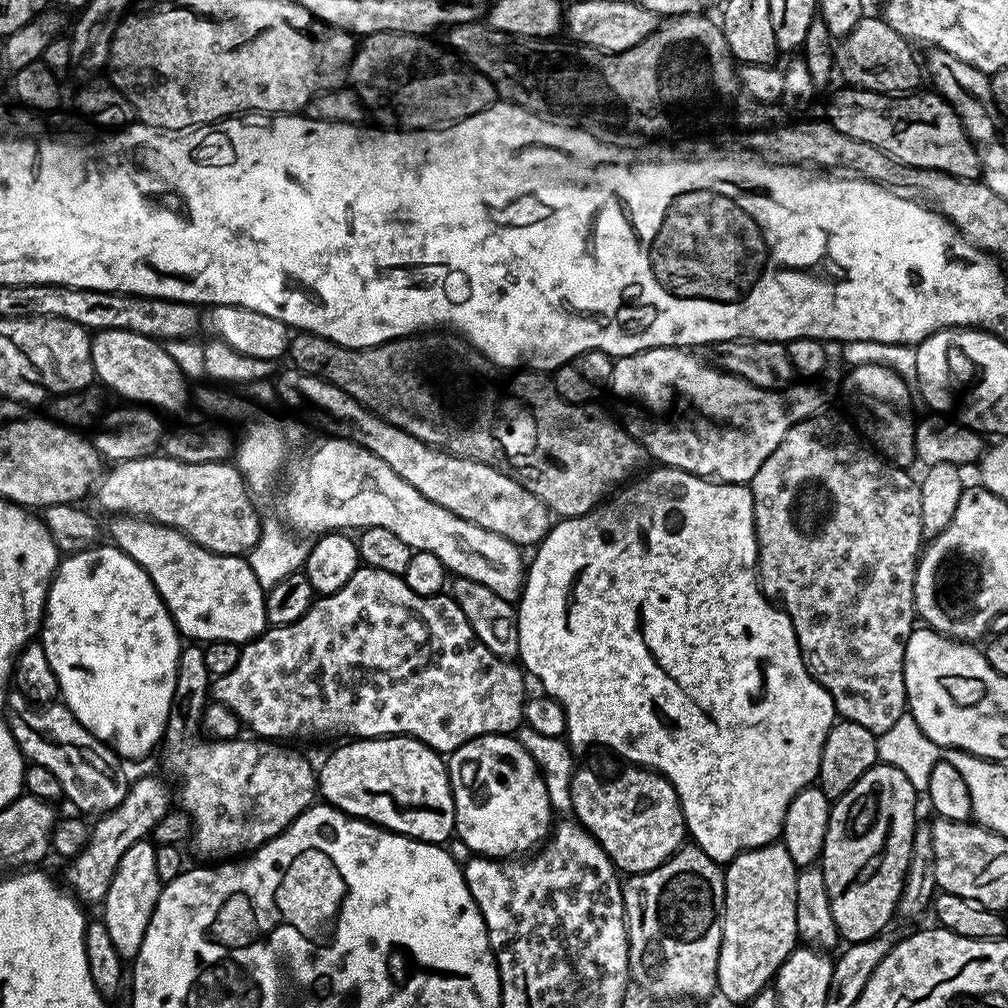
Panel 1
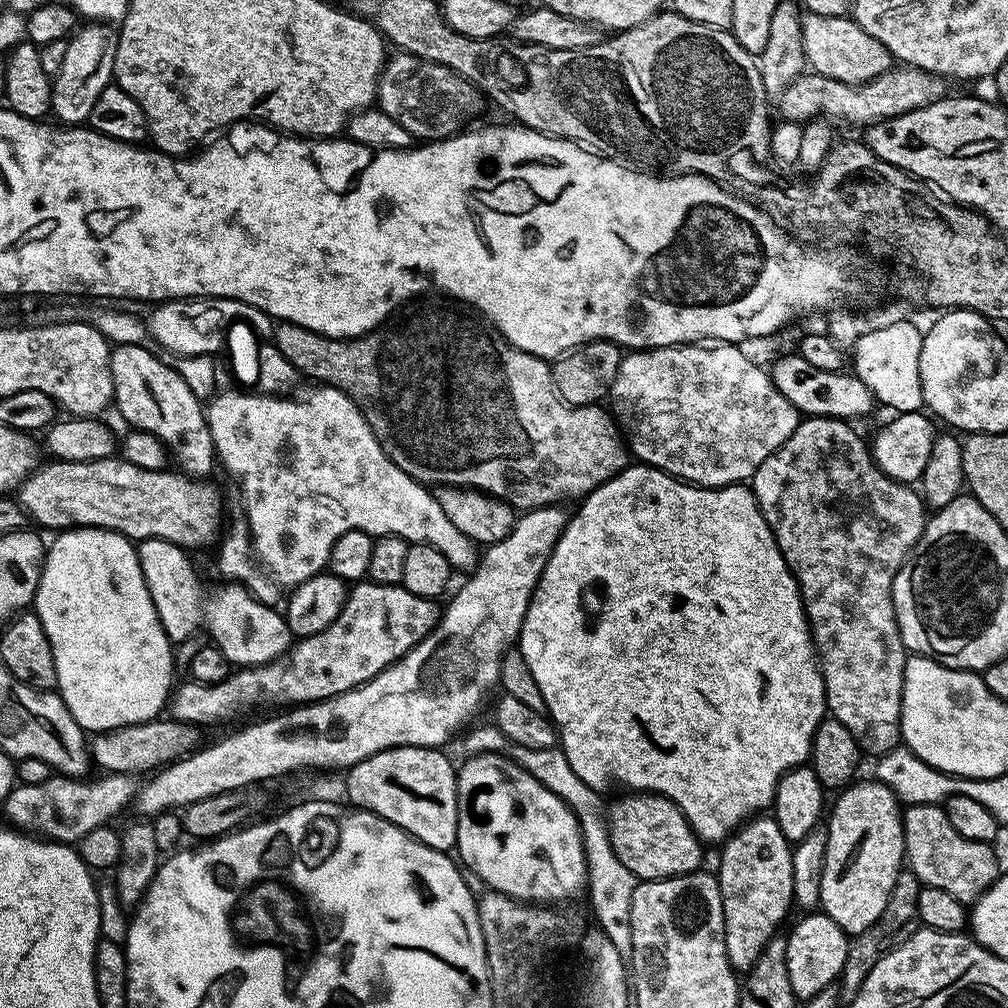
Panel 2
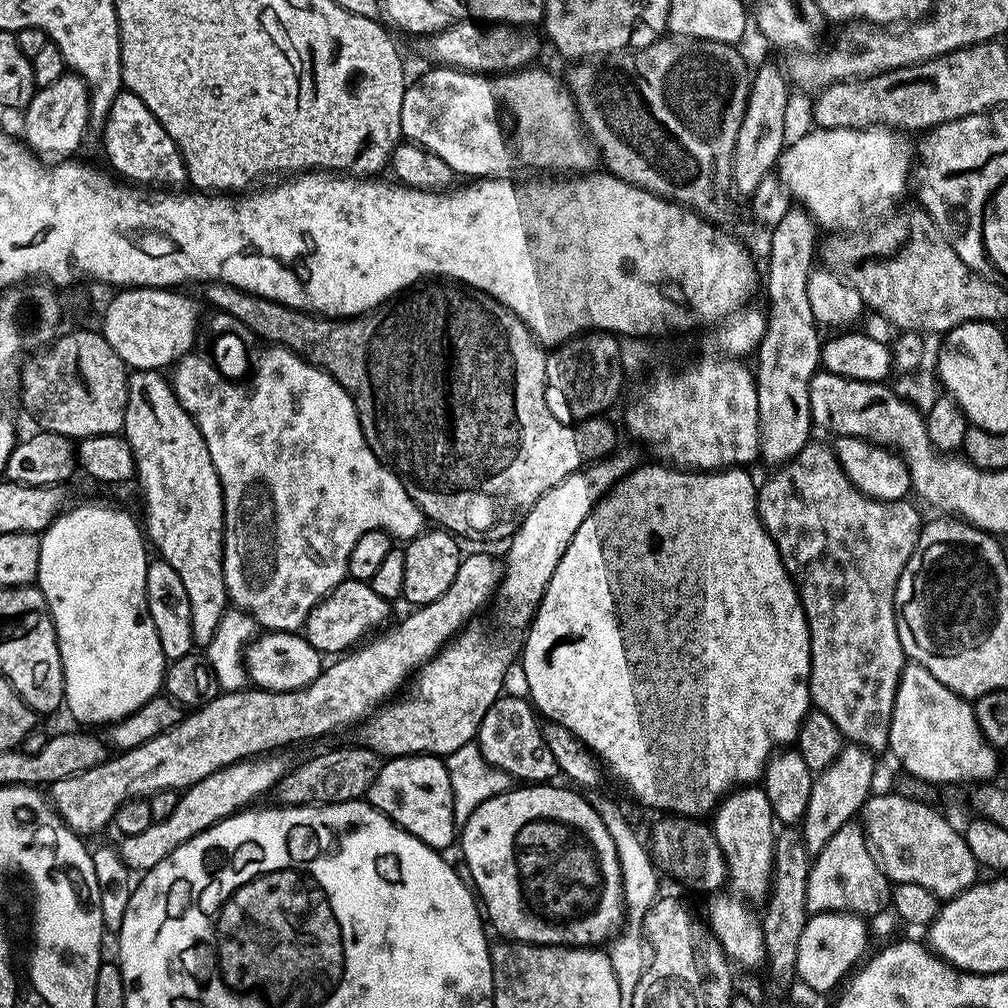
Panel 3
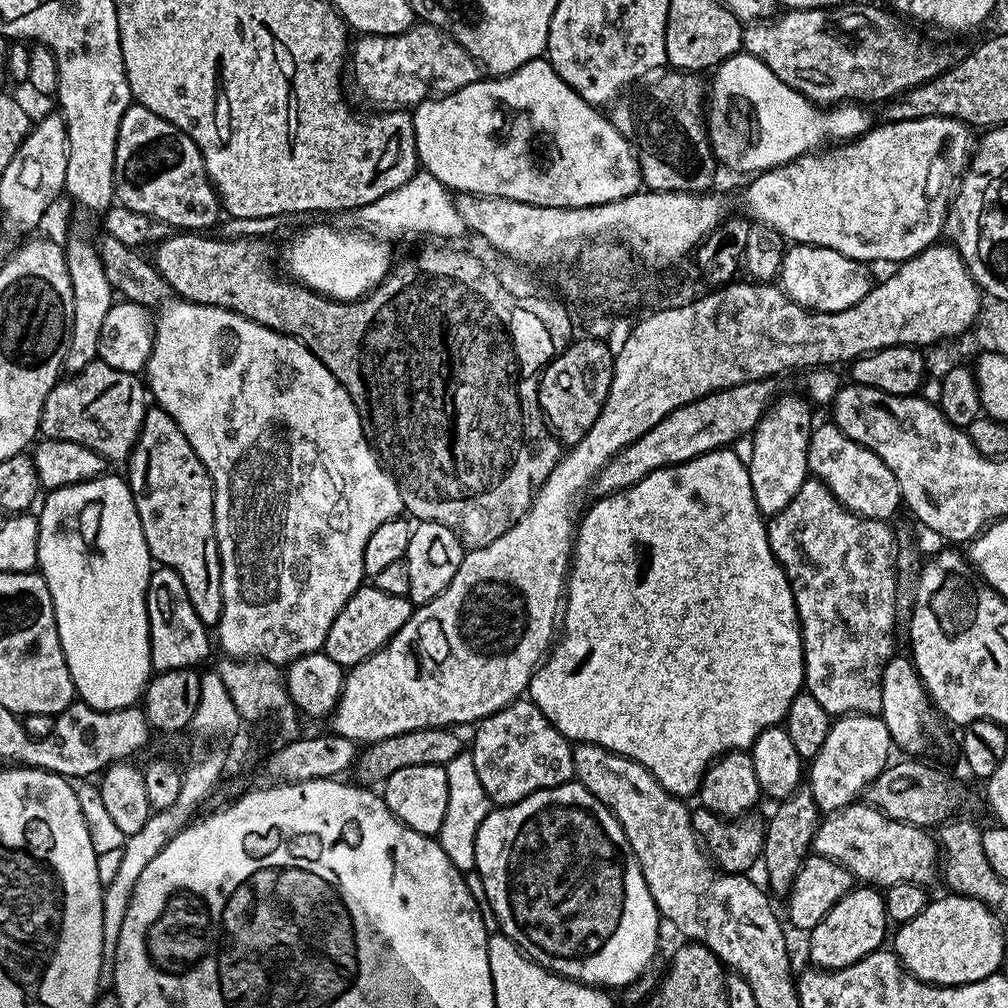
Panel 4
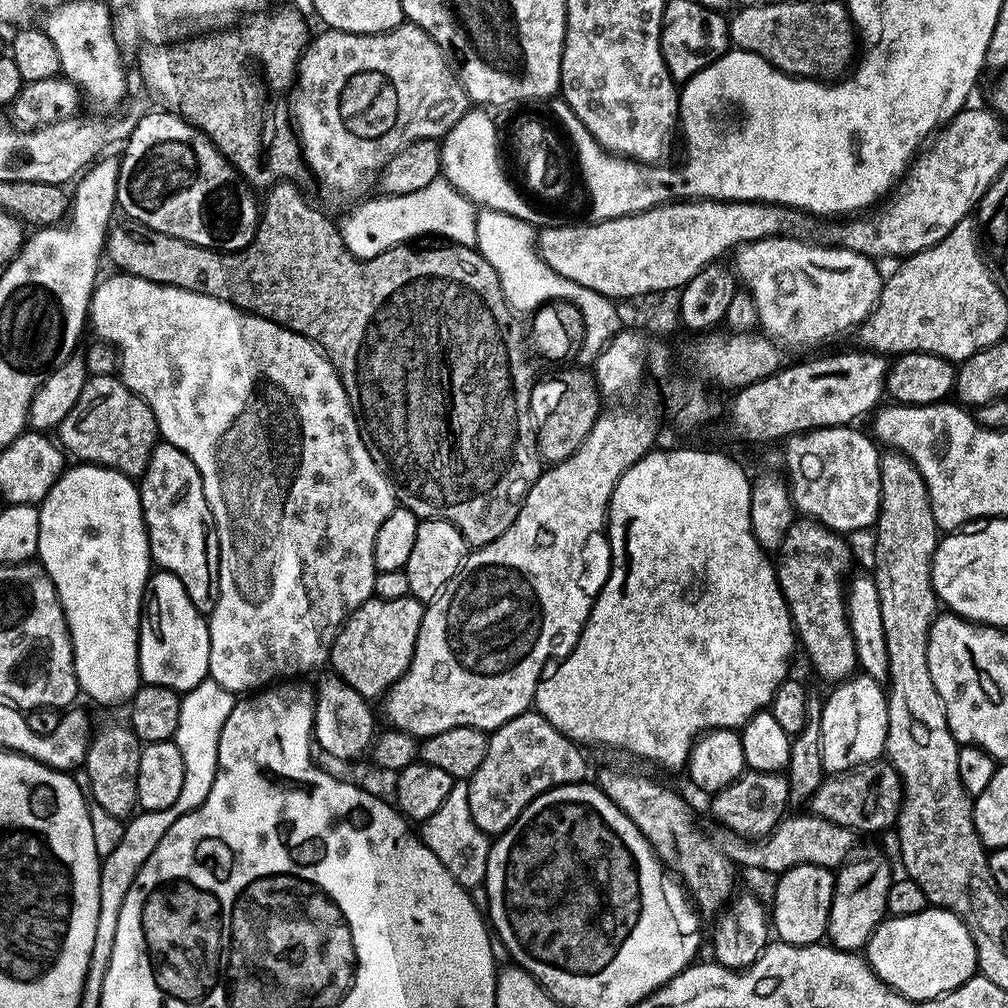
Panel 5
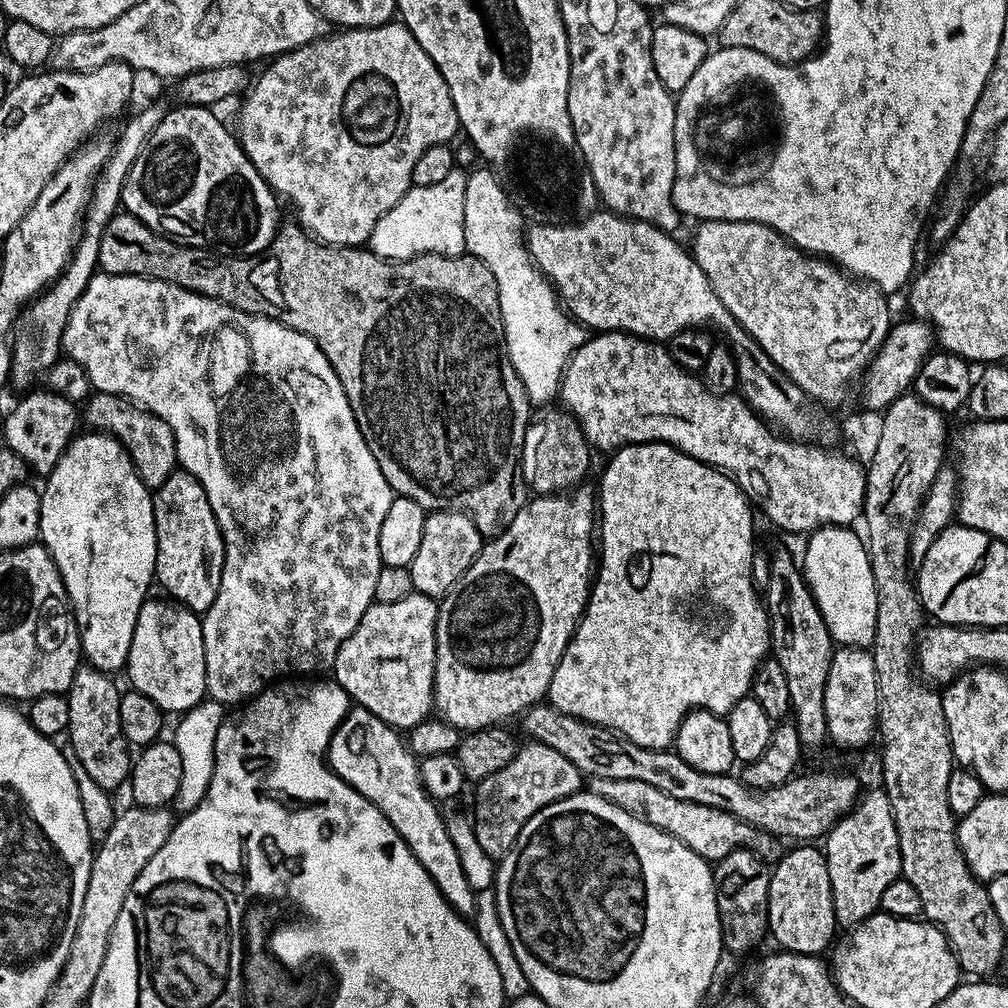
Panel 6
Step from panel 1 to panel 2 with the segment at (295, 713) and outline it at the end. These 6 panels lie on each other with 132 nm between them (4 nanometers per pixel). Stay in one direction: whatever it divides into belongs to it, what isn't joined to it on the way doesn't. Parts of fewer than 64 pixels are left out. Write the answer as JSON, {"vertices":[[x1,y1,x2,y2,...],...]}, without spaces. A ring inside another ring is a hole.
{"vertices":[[353,583,348,588,348,596,344,599,338,618,334,618,334,622,330,622,330,626,326,626,326,630,318,634,299,637,277,660,260,664,257,668,240,668,217,684,203,684,191,678,185,679,185,684,177,683,170,696,171,719,193,726,216,724,219,720,232,720,235,716,242,715,244,708,252,708,255,704,299,706,314,704,318,700,328,700,332,696,349,692,386,670,394,661,401,660,419,640,429,636,436,627,440,614,441,609,436,600,410,594,410,590,399,584]]}

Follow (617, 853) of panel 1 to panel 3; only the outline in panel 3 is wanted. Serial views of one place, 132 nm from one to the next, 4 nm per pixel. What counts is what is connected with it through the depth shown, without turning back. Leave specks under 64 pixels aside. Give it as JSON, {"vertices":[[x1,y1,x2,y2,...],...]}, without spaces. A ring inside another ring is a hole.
{"vertices":[[664,814,659,818,661,820,652,828,651,847,654,849,655,863,663,871,665,868,674,879,681,880,684,884,692,884,696,892,719,893,728,879,728,863,711,827,703,819,690,816]]}

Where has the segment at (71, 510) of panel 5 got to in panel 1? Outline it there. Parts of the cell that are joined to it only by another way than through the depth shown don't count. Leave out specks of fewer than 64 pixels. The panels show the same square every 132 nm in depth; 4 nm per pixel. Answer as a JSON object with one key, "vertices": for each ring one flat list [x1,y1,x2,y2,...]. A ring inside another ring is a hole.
{"vertices":[[104,547,87,548,81,552,65,555,61,559,56,574,52,578,52,584,48,588,48,600,44,604,44,622,38,633,38,643,46,650,46,659,50,662,54,674,58,678,60,696,63,703,67,704,69,710,74,714,74,718,78,718,78,722,82,722,82,726,86,726,90,730,90,734,94,734,102,743,114,749,117,756,125,761,140,760,143,756,150,755,155,748,157,751,158,745,164,739,168,727,168,715,172,712,182,637,167,606,164,605,164,599,158,594,154,582,146,574,146,570,142,570,142,566,138,566,138,562,131,560,120,548]]}

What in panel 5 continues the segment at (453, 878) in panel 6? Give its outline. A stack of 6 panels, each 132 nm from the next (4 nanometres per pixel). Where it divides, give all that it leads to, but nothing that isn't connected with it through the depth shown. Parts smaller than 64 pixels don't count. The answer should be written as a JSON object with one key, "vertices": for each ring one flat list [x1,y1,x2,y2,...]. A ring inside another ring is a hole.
{"vertices":[[335,674,328,677,314,688,316,694,316,713,312,723,315,743,324,752,329,752,336,760,356,760,367,753,378,731,376,720,368,709,369,701,354,686]]}

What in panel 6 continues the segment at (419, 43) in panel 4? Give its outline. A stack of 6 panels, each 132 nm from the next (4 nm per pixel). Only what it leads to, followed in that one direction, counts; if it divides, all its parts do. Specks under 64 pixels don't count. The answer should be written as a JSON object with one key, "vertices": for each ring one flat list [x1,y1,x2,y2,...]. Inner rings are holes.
{"vertices":[[402,22,380,24,376,28,349,28,337,32,340,32,337,36,325,35,313,44,295,48,292,52,275,57,269,63,272,65,257,80,255,77,254,83,243,97,245,100,240,108,238,139,258,174,262,174,262,178,272,187,277,197,284,199,285,196,296,207,295,219,305,232,322,244,354,248,367,245,374,226,378,224,378,218,389,212,407,194,409,188,413,187,412,174,418,158,422,158,422,154,430,150,430,146,448,144,451,136,460,128,460,119,454,110,448,83,442,78,438,66,432,61,430,54,426,54,426,50,418,46,414,34,410,34,410,30]]}

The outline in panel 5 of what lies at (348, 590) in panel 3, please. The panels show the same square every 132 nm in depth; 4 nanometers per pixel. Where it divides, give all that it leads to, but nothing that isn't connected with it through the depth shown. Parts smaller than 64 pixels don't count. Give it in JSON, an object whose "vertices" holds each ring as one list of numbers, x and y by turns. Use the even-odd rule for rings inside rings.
{"vertices":[[409,594,402,598,390,598,381,600,373,598,367,600,362,606,358,606,340,626,340,633,336,635,332,643,330,668,340,679,345,680,358,694,366,698,383,697,391,688,392,683,410,666,414,654,414,642,418,638,418,630,422,626,425,605]]}

